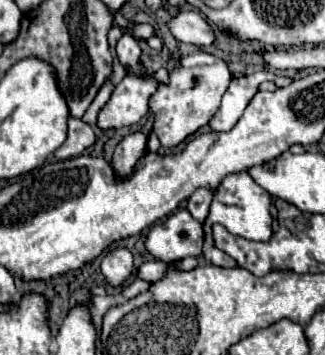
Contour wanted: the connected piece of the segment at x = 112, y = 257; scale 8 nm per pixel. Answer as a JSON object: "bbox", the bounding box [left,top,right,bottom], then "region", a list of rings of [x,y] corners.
{"bbox":[102,247,134,287],"region":[[[124,247],[110,251],[102,259],[102,275],[112,287],[122,287],[132,277],[132,273],[134,273],[134,259],[132,253]]]}

